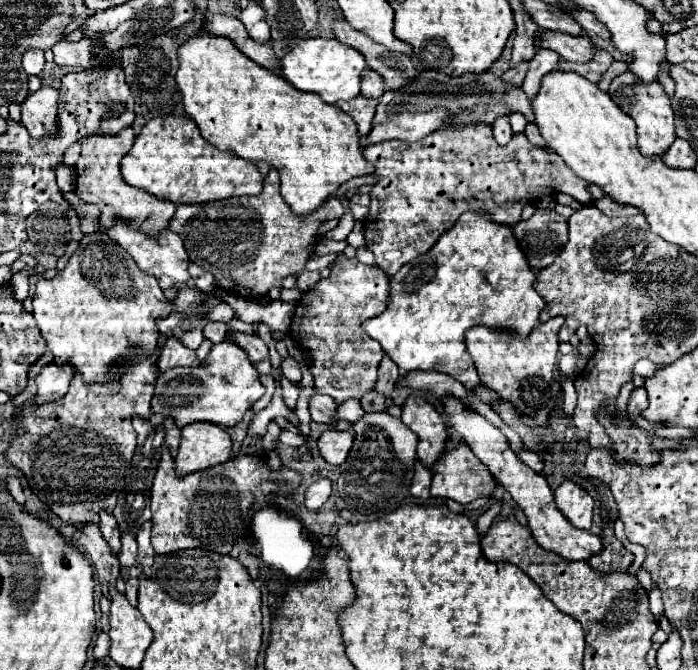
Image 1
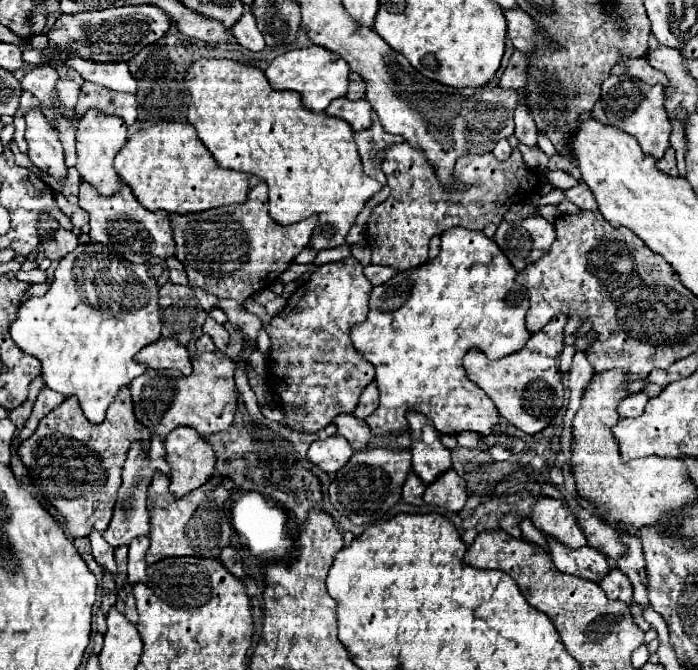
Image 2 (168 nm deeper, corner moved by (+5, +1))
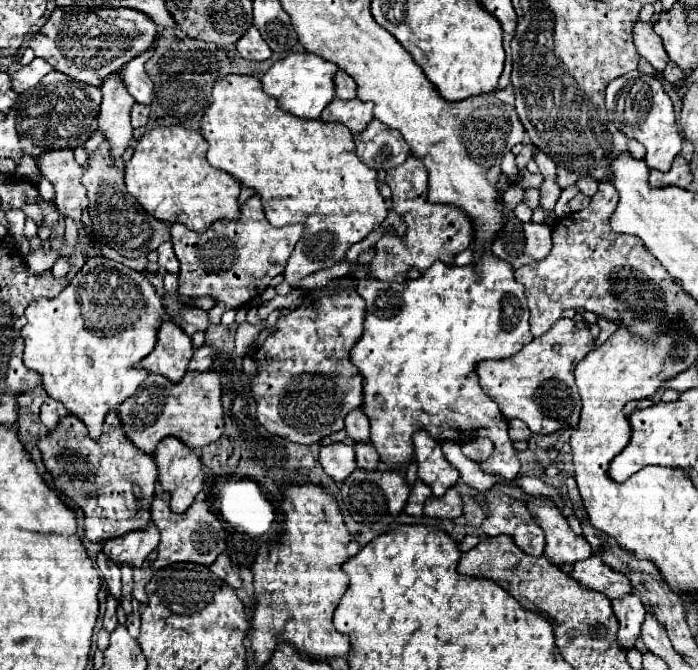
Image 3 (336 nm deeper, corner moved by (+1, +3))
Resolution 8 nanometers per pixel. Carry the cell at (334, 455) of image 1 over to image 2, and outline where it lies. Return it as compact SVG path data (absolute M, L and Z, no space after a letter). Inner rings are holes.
M329 436L325 440L315 440L309 446L307 458L317 464L321 470L333 474L351 458L353 448L343 436Z

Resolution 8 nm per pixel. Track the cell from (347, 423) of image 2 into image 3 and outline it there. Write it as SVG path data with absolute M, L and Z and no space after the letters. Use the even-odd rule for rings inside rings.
M371 442L353 446L353 448L355 448L355 452L357 452L357 466L359 466L361 470L373 472L373 470L379 468L379 454L377 454L377 450L371 446Z

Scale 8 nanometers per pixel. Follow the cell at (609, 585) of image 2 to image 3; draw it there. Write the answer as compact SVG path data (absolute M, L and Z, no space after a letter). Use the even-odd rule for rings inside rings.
M629 594L627 598L613 602L613 610L619 620L617 642L619 642L619 648L627 652L635 646L635 642L641 636L641 626L645 622L645 608L637 594Z

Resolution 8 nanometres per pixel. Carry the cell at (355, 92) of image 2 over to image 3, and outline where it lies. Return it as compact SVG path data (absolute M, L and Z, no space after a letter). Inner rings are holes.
M339 70L339 74L333 76L333 82L335 82L335 96L337 98L341 98L341 100L353 100L357 96L355 94L355 80L351 80L341 70Z

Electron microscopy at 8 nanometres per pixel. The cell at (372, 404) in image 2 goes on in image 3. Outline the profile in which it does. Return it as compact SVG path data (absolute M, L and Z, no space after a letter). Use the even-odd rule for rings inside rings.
M361 408L353 410L351 414L347 414L345 430L347 430L347 440L351 444L369 442L369 422L367 422L367 416L363 414Z

